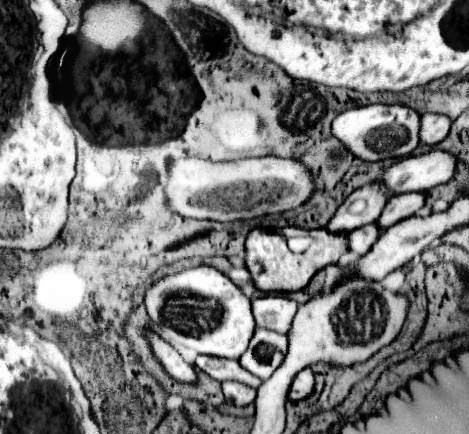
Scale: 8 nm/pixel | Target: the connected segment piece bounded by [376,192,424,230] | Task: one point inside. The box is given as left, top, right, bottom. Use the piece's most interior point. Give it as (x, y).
(397, 208)

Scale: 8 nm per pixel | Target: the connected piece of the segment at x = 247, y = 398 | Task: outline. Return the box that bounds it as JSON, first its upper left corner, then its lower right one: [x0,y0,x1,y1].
[222,380,256,406]

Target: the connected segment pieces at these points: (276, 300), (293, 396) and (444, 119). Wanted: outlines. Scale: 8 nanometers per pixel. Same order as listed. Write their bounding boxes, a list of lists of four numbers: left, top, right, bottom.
[[252,294,298,334],[288,368,314,400],[420,114,450,146]]

